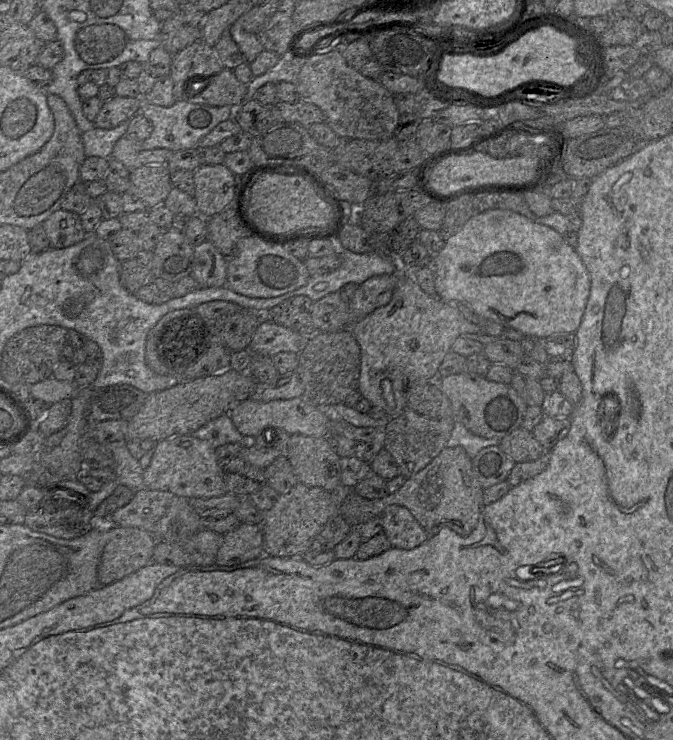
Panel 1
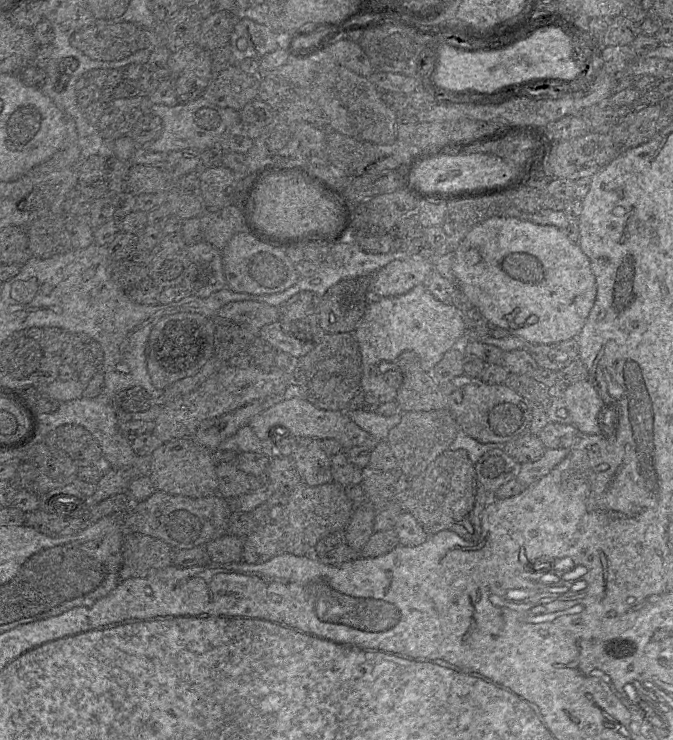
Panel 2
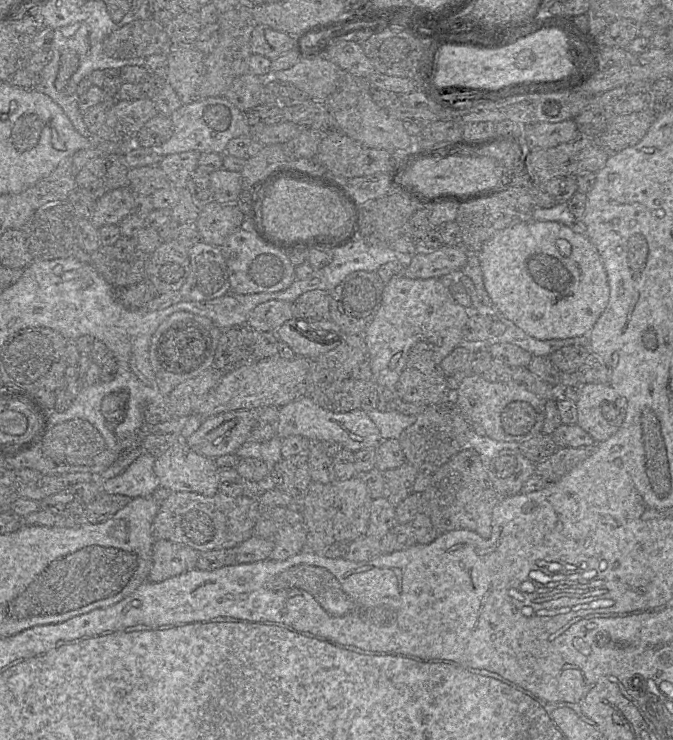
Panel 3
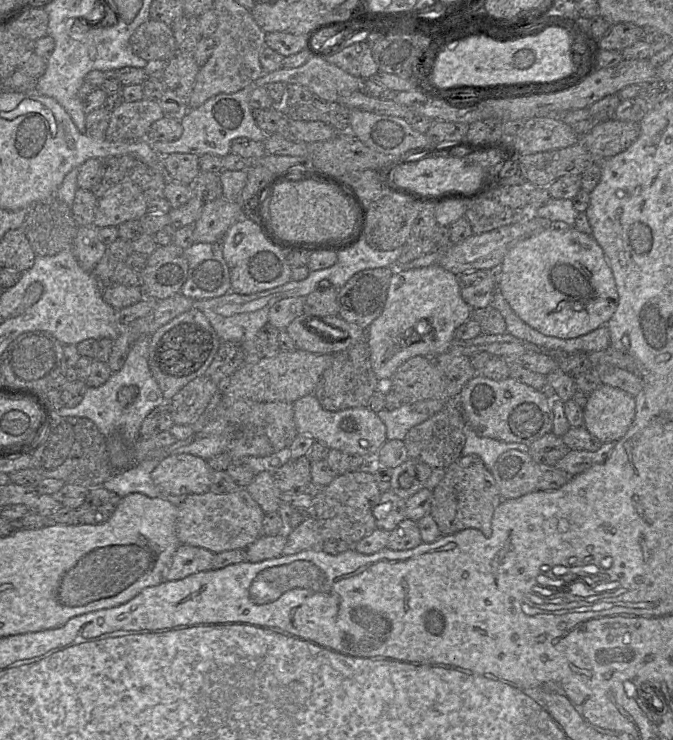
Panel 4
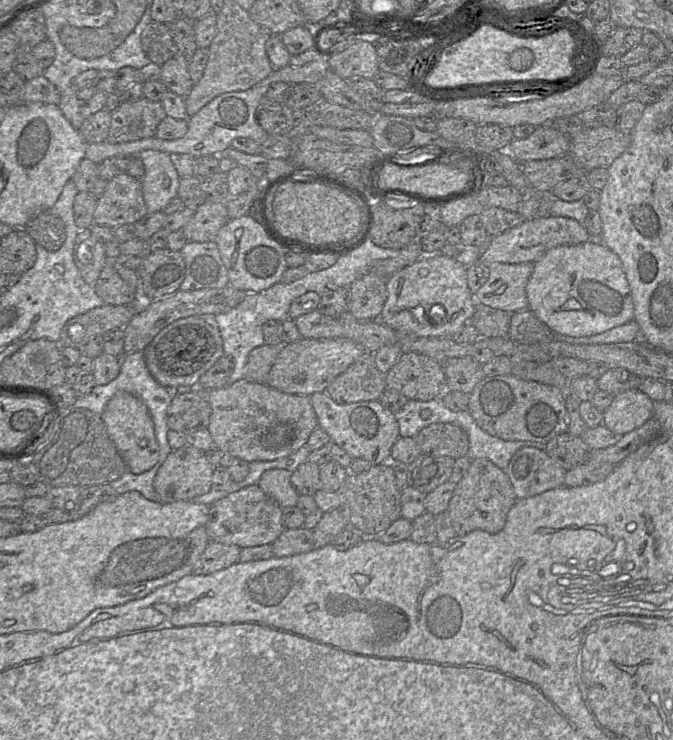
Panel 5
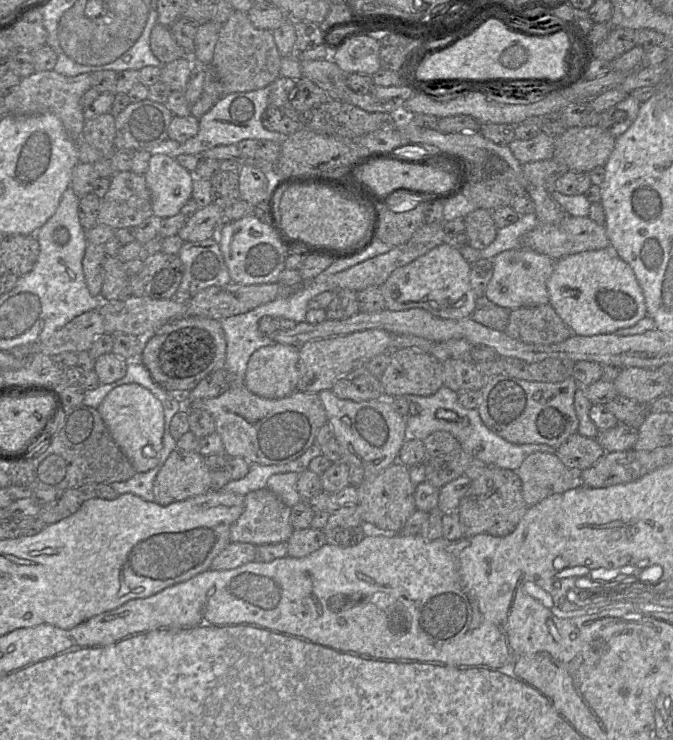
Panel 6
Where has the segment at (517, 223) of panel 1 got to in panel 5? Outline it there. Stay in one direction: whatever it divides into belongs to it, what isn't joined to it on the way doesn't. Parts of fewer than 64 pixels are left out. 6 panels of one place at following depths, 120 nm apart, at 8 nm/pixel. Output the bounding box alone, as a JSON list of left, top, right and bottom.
[526,238,634,336]

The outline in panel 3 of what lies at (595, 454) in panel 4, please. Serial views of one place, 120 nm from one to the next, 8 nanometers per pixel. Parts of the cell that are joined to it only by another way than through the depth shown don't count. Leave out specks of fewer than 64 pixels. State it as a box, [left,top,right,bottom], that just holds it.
[535,447,593,482]

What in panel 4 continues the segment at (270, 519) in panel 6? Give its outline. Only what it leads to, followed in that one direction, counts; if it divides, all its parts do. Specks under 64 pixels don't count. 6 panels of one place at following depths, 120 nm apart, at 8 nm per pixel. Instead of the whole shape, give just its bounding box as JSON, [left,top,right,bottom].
[176,488,265,554]

